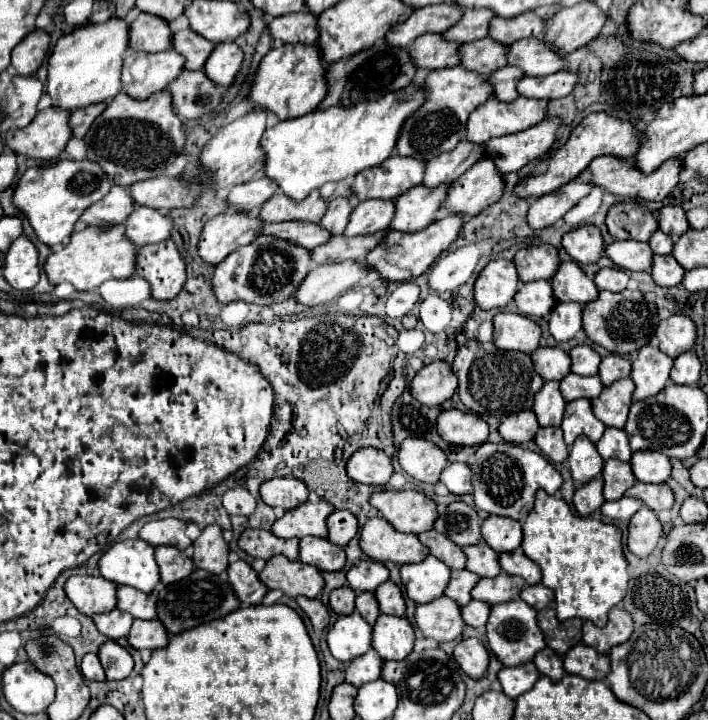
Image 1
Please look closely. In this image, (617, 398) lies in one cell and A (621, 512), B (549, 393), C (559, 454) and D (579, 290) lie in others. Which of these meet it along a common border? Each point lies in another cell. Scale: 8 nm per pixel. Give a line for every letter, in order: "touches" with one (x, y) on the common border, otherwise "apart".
A: apart
B: apart
C: apart
D: apart

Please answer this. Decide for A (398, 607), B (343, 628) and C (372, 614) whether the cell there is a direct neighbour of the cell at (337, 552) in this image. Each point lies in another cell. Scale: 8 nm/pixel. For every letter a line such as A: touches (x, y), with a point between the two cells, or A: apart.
A: apart
B: apart
C: apart

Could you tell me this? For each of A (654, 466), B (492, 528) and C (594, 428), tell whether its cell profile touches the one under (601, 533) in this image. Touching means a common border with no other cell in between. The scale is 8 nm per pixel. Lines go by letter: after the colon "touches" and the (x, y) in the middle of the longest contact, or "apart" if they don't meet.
A: apart
B: touches (522, 535)
C: apart

